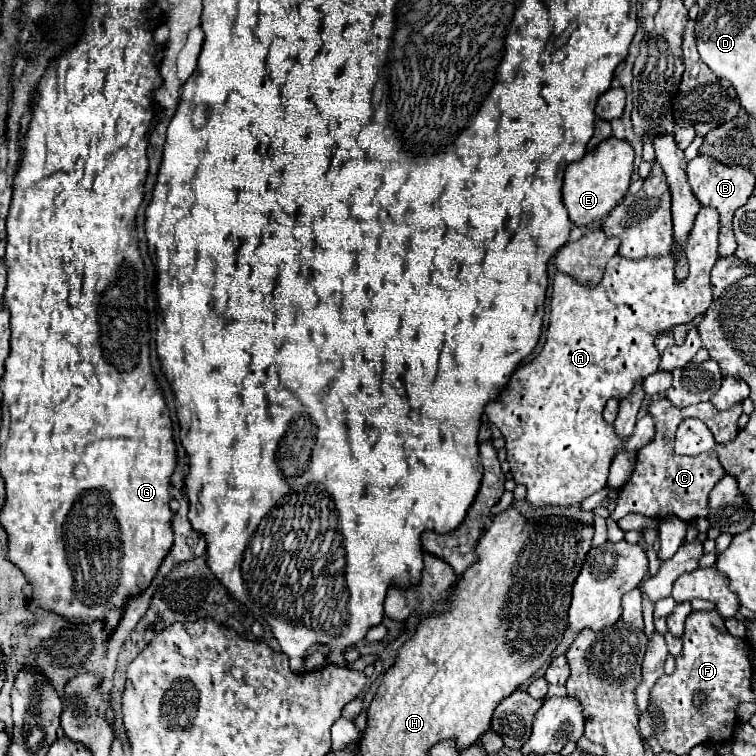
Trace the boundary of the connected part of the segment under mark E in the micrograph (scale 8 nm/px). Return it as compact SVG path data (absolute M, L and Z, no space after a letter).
M611 136L597 146L595 154L585 154L583 160L573 162L565 168L563 202L567 206L573 224L585 226L589 222L601 222L617 206L617 202L629 190L629 180L633 174L633 158L635 152L631 144L627 140Z

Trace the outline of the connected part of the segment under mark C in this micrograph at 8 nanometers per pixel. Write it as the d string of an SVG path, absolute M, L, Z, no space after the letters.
M657 398L657 400L651 402L649 412L655 418L655 430L657 430L655 438L637 452L635 472L623 484L623 488L619 492L619 498L617 498L617 506L611 512L611 518L619 520L629 512L637 512L637 514L643 514L643 516L649 516L649 518L665 518L665 516L675 514L685 522L689 522L693 518L699 518L699 516L707 516L707 512L709 512L707 496L709 496L711 488L725 476L725 468L721 466L715 452L705 452L705 454L699 454L699 456L679 456L679 454L675 454L673 452L675 430L677 430L681 420L699 418L711 430L716 443L729 442L739 432L737 418L743 414L741 404L735 404L733 408L725 410L725 412L719 412L717 408L713 408L711 402L701 402L701 404L695 404L695 406L677 408L667 398Z

